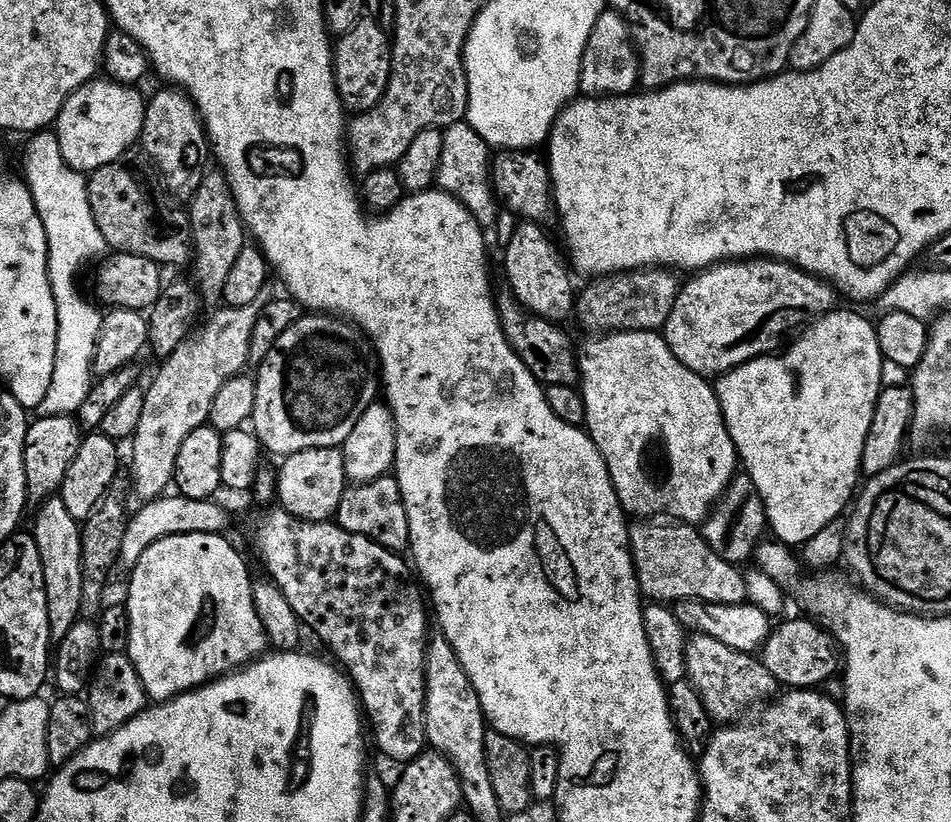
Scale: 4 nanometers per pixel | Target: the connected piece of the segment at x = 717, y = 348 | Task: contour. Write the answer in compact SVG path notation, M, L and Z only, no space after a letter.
M767 258L717 264L705 268L689 280L692 281L680 293L675 293L673 309L670 310L669 318L662 329L662 337L680 364L685 364L690 371L705 378L719 378L737 368L739 364L755 360L757 356L769 355L781 347L780 339L788 328L788 320L802 315L803 312L827 314L833 311L835 304L832 303L838 300L837 293L817 277L810 276L790 264L781 264Z

